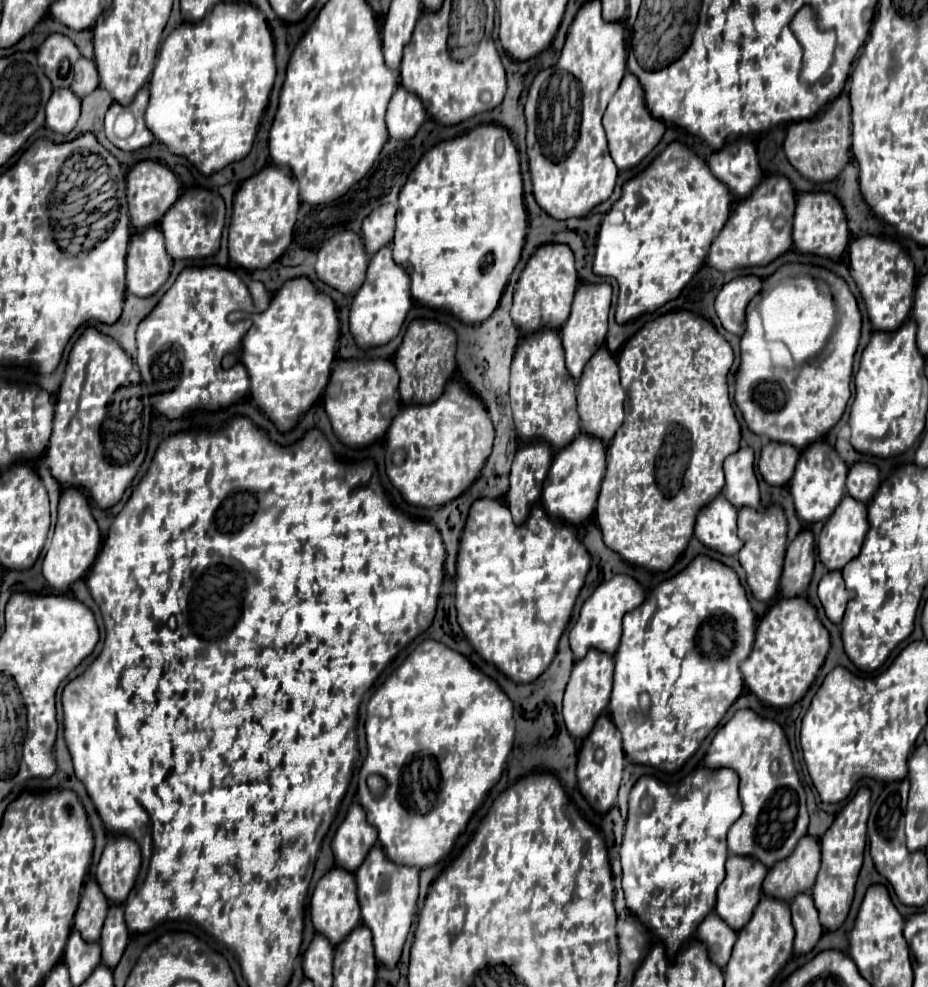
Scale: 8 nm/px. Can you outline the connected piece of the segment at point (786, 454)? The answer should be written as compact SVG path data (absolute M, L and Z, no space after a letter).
M767 443L759 457L759 473L769 485L787 485L793 477L799 451L785 443Z

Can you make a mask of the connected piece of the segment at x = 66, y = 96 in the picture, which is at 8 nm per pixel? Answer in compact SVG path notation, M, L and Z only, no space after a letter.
M71 89L53 91L47 107L47 127L55 133L67 135L77 125L81 111L81 99L73 95Z

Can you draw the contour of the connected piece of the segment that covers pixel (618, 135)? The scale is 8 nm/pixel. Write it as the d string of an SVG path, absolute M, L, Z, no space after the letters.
M633 73L625 75L625 79L621 81L621 87L609 101L609 107L603 115L603 129L605 129L607 143L609 143L609 153L615 161L615 165L619 167L619 171L627 171L627 169L635 167L637 163L641 163L653 151L653 147L661 141L661 137L665 133L665 123L661 123L659 119L653 119L649 115L639 79Z

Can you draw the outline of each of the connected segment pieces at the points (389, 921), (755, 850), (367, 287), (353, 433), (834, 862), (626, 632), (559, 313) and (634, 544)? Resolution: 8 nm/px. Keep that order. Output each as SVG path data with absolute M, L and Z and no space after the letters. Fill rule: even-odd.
M373 847L373 851L367 855L365 863L355 873L357 881L357 897L361 905L361 919L363 925L373 935L373 947L375 947L375 959L377 963L385 965L387 969L393 969L401 957L403 945L407 941L407 933L411 929L413 917L417 913L417 895L419 895L419 871L413 871L413 867L401 867L395 863L389 863L385 859L385 853L381 847ZM387 879L387 889L383 891L381 885Z
M751 709L737 711L713 737L713 743L705 755L705 767L729 767L739 775L743 815L729 829L729 853L753 857L767 869L771 869L777 861L787 859L797 847L799 839L807 835L809 813L805 805L805 791L795 771L789 741L781 725L771 719L761 719Z
M383 247L371 257L369 269L367 269L367 279L365 279L363 287L357 291L357 295L353 297L349 329L351 329L351 335L357 343L357 347L369 349L369 347L387 345L391 339L395 339L399 335L409 309L411 309L409 275L405 271L401 271L401 267L397 267L397 263L393 263L391 249Z
M387 359L335 361L335 369L323 395L323 405L331 421L331 427L343 445L353 449L367 447L387 433L391 421L401 409L397 385L399 385L397 369Z
M861 787L857 795L843 807L843 811L835 817L833 825L821 837L821 871L817 875L811 897L819 911L819 921L825 931L835 931L847 919L853 895L855 881L863 863L865 851L865 833L867 833L867 817L869 817L869 789Z
M699 555L685 571L657 585L641 607L623 617L621 645L613 657L615 679L609 717L623 735L623 751L627 759L661 771L679 771L743 693L739 663L749 657L753 641L755 615L747 605L747 595L737 573L727 565ZM641 693L651 695L651 709L647 715L639 705Z
M541 245L523 269L511 307L511 319L521 335L533 335L539 329L561 329L571 313L571 303L579 277L575 257L567 245Z
M677 311L677 313L667 313L657 317L655 321L647 323L637 335L633 335L623 349L617 355L617 363L621 369L621 377L625 379L625 389L629 393L629 413L625 417L625 423L619 427L615 439L609 443L607 447L607 475L603 479L601 485L601 493L599 493L599 503L597 503L597 525L603 533L603 541L609 549L613 549L615 553L619 553L627 563L643 567L647 571L669 571L677 557L687 549L687 543L693 535L693 523L697 519L697 513L709 505L723 489L725 485L725 477L723 477L723 461L737 453L741 447L741 425L735 417L731 399L729 399L729 387L727 387L727 379L729 379L729 371L733 365L733 349L731 345L717 333L717 329L703 317L689 313L689 311Z

